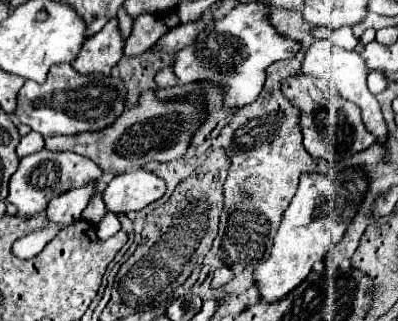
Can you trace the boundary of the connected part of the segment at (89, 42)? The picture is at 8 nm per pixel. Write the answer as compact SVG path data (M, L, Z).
M112 17L96 35L86 39L72 67L82 75L94 71L110 75L110 69L120 61L122 53L124 53L124 37L118 29L118 17Z

